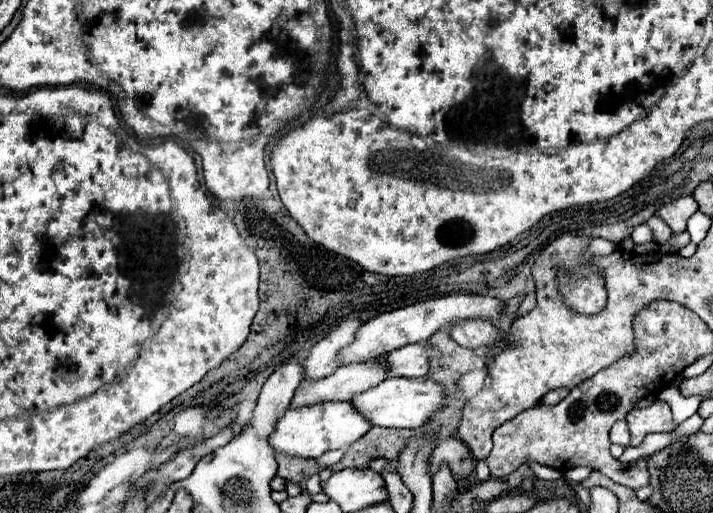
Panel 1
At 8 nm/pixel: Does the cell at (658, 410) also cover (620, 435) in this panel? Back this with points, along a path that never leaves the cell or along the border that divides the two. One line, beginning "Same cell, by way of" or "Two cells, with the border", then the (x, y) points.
Two cells, with the border (625, 419), (628, 425), (628, 430), (630, 431), (631, 445)

